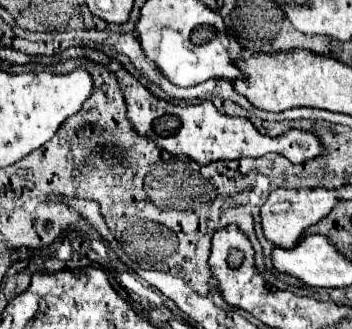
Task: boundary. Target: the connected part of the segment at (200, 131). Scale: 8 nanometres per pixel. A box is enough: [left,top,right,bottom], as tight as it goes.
[114,69,320,165]

